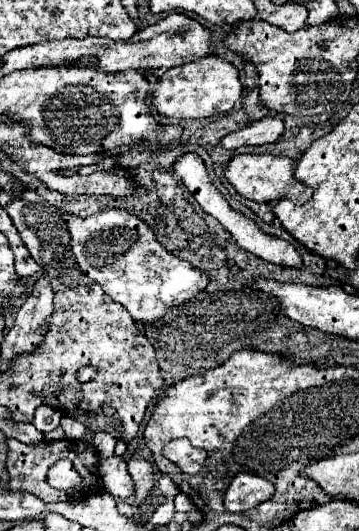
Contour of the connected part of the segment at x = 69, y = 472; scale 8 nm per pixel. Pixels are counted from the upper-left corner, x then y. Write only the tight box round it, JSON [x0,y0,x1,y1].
[48,458,80,490]

